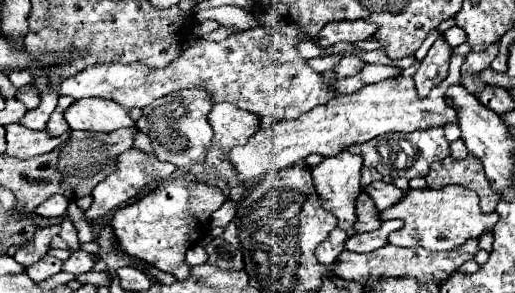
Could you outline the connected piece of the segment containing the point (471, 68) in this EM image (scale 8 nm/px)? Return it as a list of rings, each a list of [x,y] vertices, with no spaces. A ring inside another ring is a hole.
[[[487,46],[487,50],[481,52],[469,52],[463,66],[461,66],[461,84],[469,90],[469,92],[477,92],[479,88],[485,86],[485,82],[477,80],[475,76],[483,70],[489,68],[491,60],[497,56],[497,46]]]

